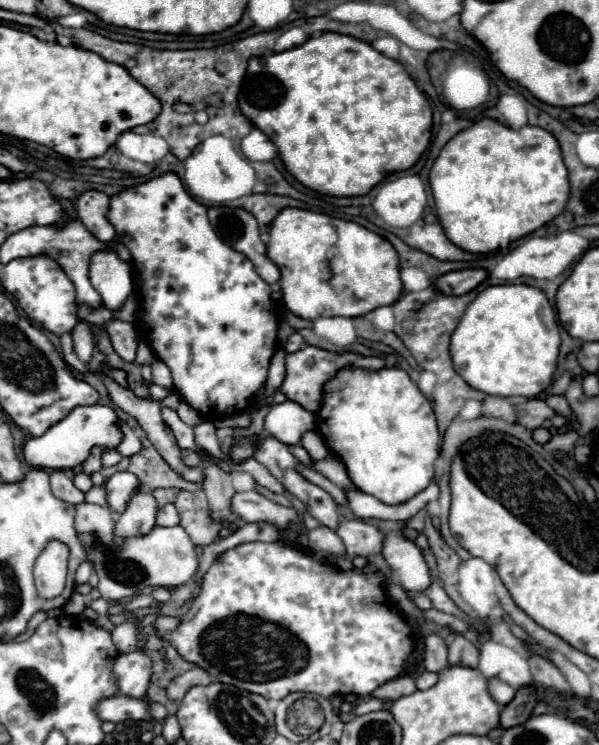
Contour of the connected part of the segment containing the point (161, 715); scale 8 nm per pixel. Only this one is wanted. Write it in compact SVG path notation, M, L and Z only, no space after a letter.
M147 696L143 697L143 700L145 700L148 704L149 711L154 719L160 722L164 722L164 718L168 716L168 712L166 712L166 708L162 706L162 704L155 703L150 701Z

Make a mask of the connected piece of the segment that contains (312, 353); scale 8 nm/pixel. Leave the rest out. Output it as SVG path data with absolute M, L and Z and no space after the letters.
M306 346L300 352L292 352L286 354L286 380L282 384L282 392L288 396L288 400L298 402L300 406L304 406L310 412L318 412L324 400L324 388L326 382L330 382L342 368L352 366L352 368L364 368L364 370L382 370L386 366L384 358L364 358L352 352L344 352L344 354L332 354L326 350L320 350L316 346Z

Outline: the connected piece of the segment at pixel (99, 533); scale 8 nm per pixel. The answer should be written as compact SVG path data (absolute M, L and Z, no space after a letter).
M80 502L76 504L76 532L86 548L88 560L94 564L98 574L98 590L100 596L108 602L132 598L138 592L150 588L182 586L194 578L198 572L198 558L194 544L182 526L156 526L148 536L138 536L126 540L124 548L118 550L114 546L114 520L116 514L110 508Z

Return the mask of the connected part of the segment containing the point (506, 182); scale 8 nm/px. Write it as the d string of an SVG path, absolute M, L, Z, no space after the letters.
M484 118L472 124L468 130L458 132L440 152L430 170L430 188L436 200L438 220L446 236L458 248L472 254L504 252L522 236L542 228L556 218L568 202L568 170L562 162L558 140L536 126L524 126L512 130L492 118Z

